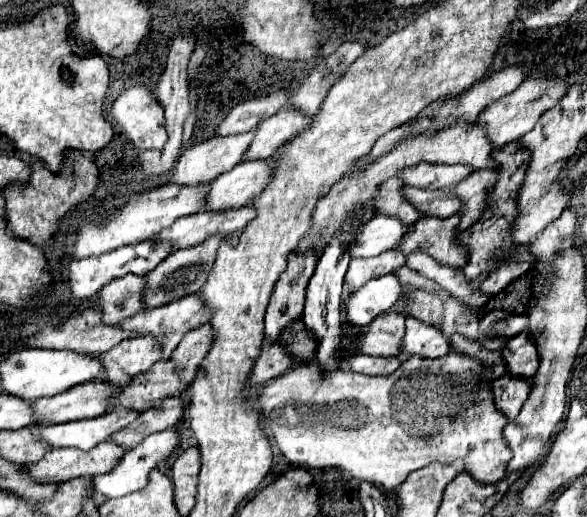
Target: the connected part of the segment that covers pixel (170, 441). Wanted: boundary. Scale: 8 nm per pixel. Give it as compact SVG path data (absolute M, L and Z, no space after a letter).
M166 429L166 431L160 431L160 433L148 435L142 443L138 443L138 445L132 447L132 449L128 449L128 451L122 455L122 459L114 465L112 471L108 471L108 473L104 473L104 475L94 475L94 477L90 477L90 481L92 481L92 491L102 493L102 495L106 495L106 497L120 497L120 495L132 493L132 491L136 491L136 489L142 489L142 487L146 485L146 481L148 481L148 471L152 471L152 469L158 465L158 461L166 459L166 457L176 449L176 445L178 445L178 435L176 435L176 431Z

